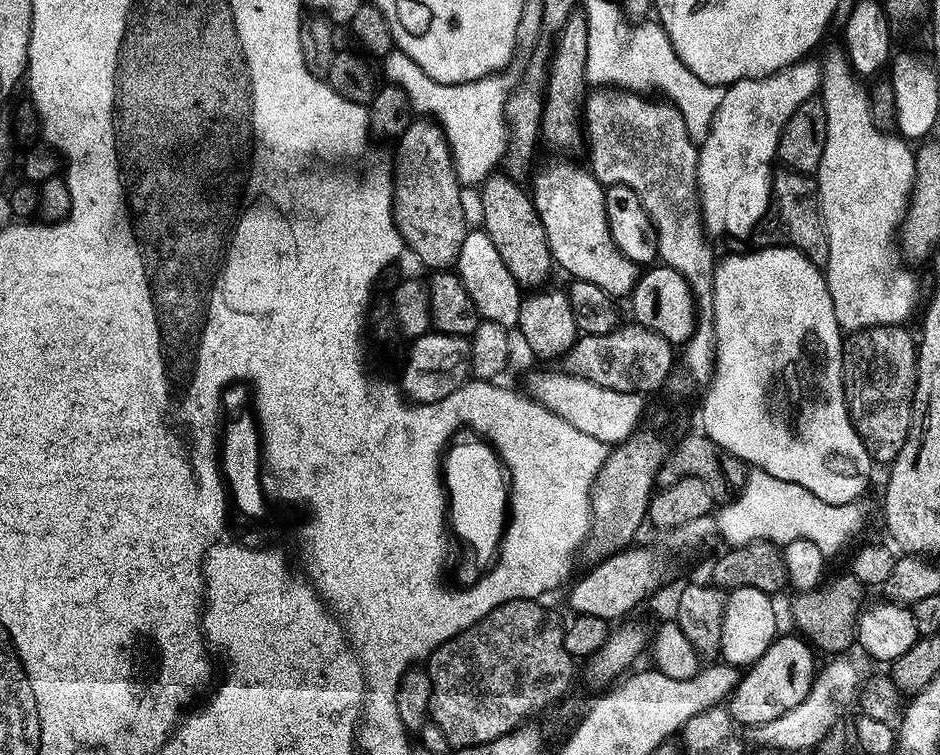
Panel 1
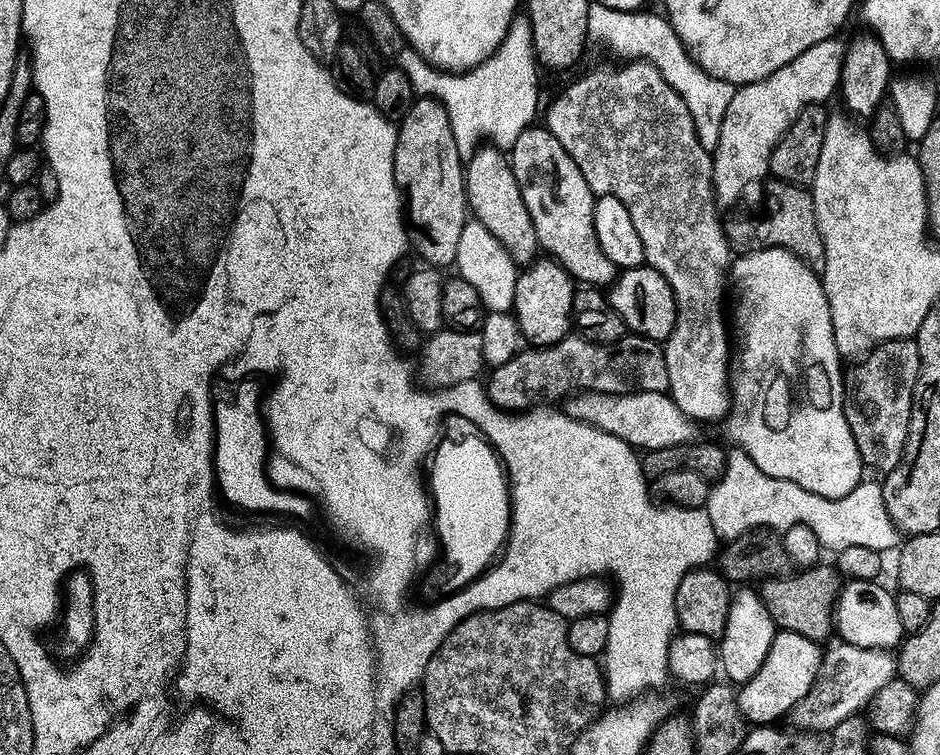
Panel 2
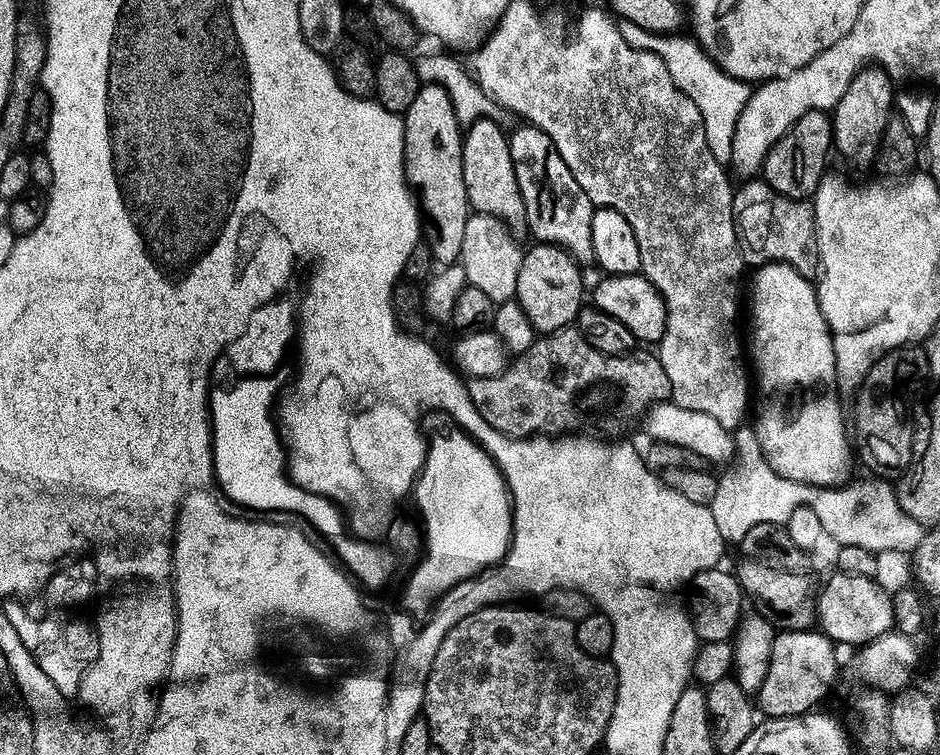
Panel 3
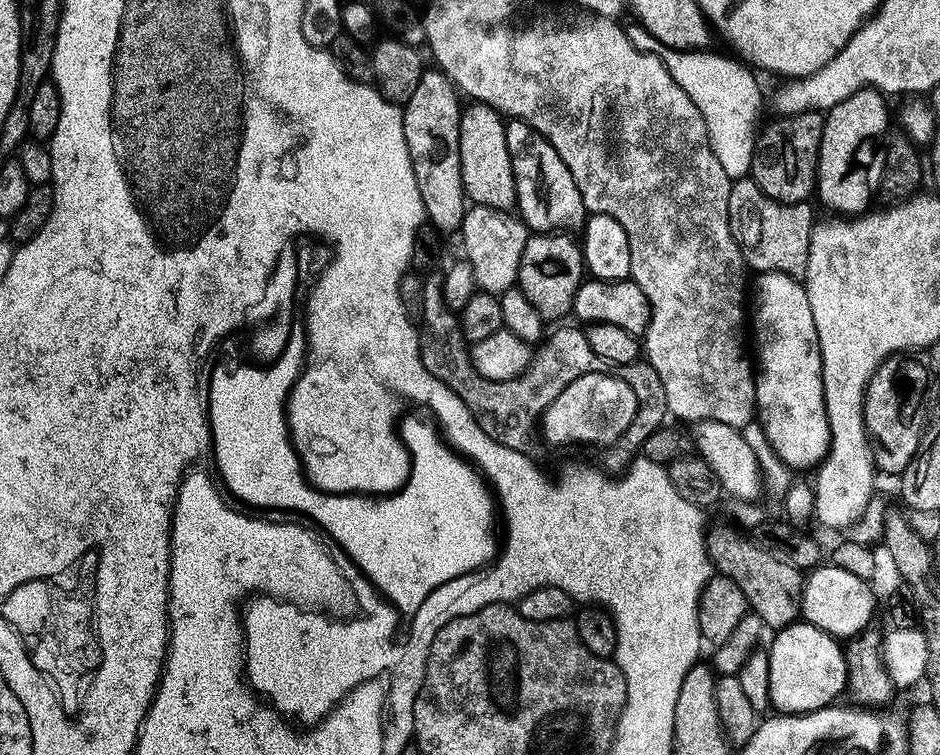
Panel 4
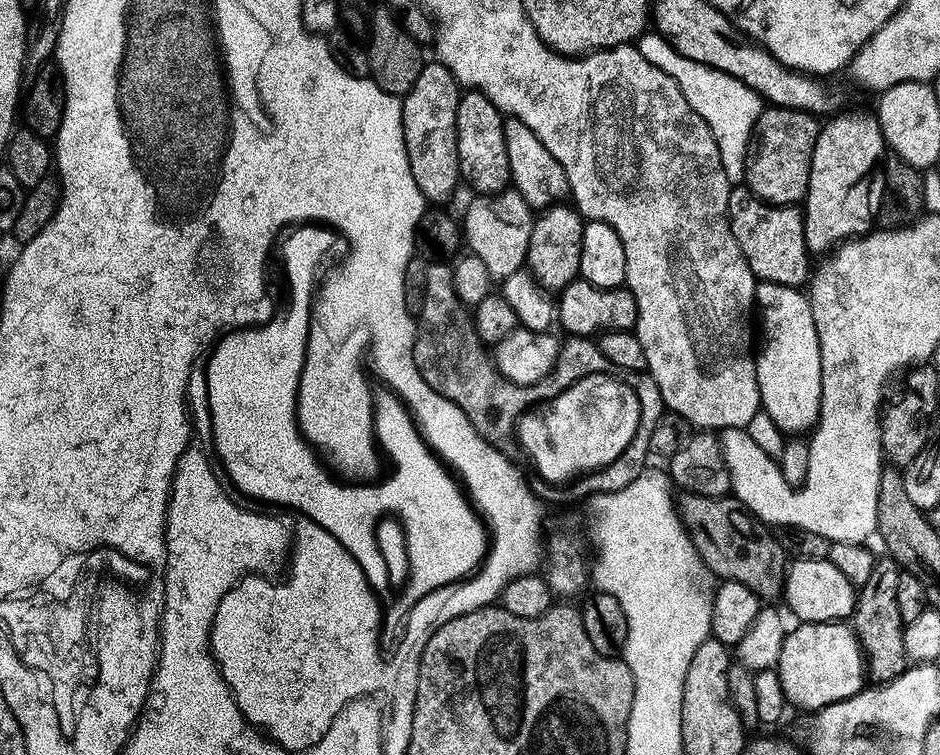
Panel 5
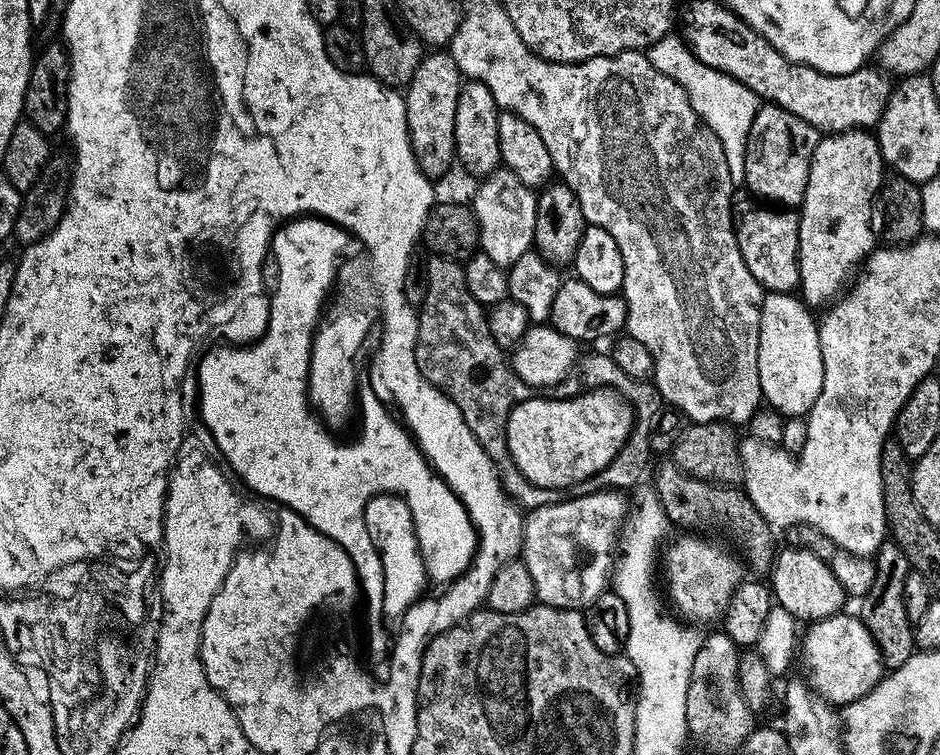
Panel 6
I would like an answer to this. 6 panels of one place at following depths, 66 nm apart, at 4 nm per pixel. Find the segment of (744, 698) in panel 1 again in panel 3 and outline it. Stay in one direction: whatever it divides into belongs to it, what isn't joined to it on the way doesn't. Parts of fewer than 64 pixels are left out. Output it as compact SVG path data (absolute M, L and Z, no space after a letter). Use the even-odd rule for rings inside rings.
M820 630L777 631L773 638L769 670L758 691L758 708L765 717L803 716L832 688L836 680L836 652L833 641Z

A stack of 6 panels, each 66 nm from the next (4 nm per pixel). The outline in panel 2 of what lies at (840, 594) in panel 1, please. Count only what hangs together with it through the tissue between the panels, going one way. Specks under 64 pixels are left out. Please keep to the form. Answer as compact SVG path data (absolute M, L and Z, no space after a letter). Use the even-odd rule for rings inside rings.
M820 562L815 567L805 568L780 580L763 581L758 593L777 629L824 642L834 632L836 599L840 596L841 587L842 577L835 567L831 563Z

